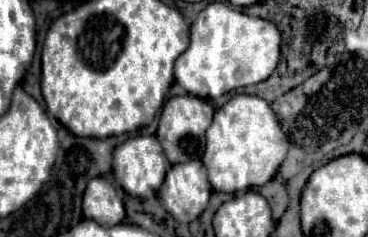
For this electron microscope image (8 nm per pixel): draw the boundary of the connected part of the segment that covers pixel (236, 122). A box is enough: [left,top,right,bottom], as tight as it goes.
[203,95,287,193]

